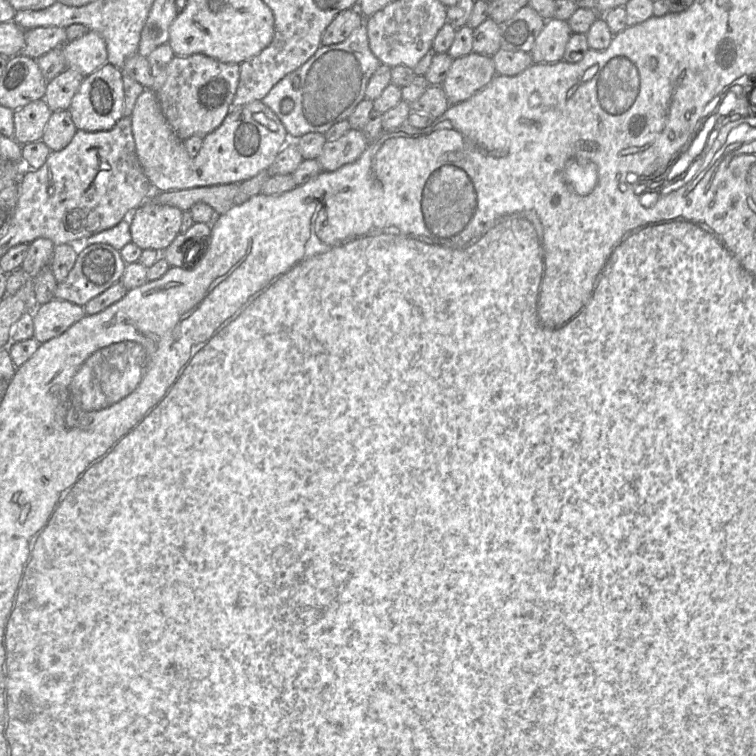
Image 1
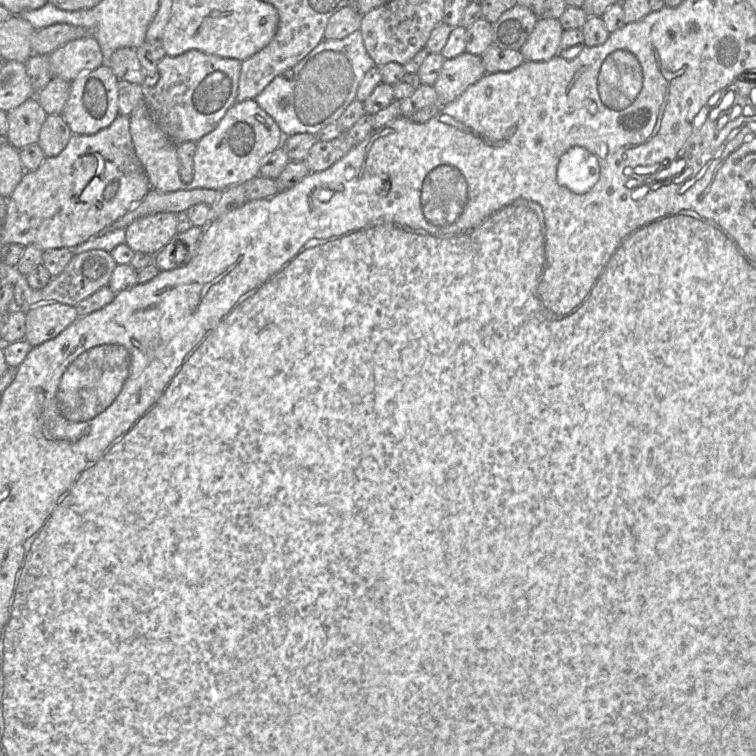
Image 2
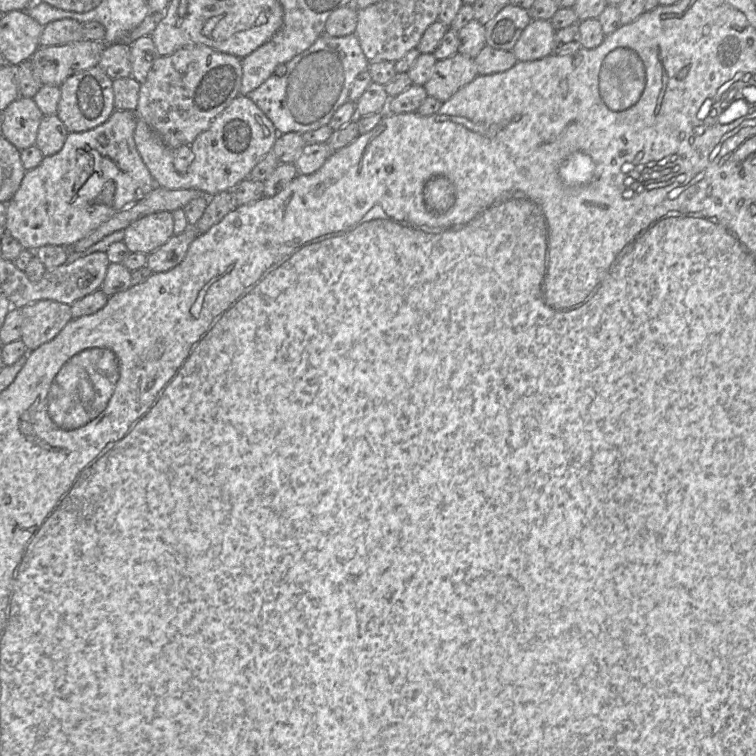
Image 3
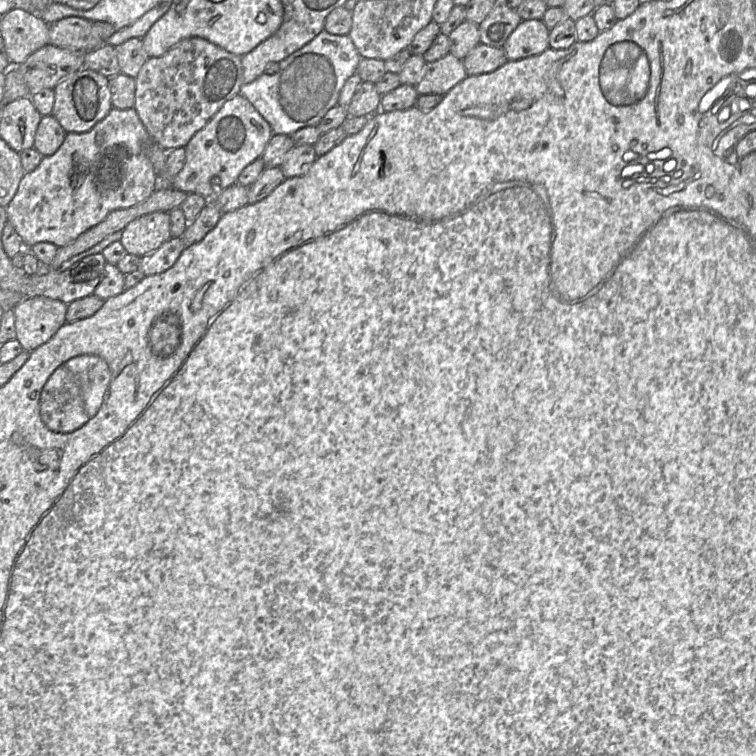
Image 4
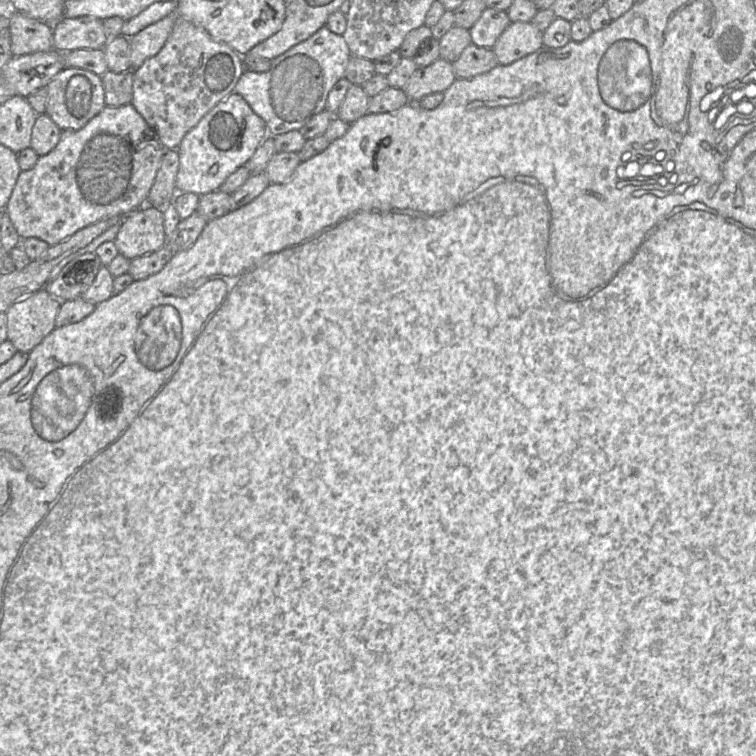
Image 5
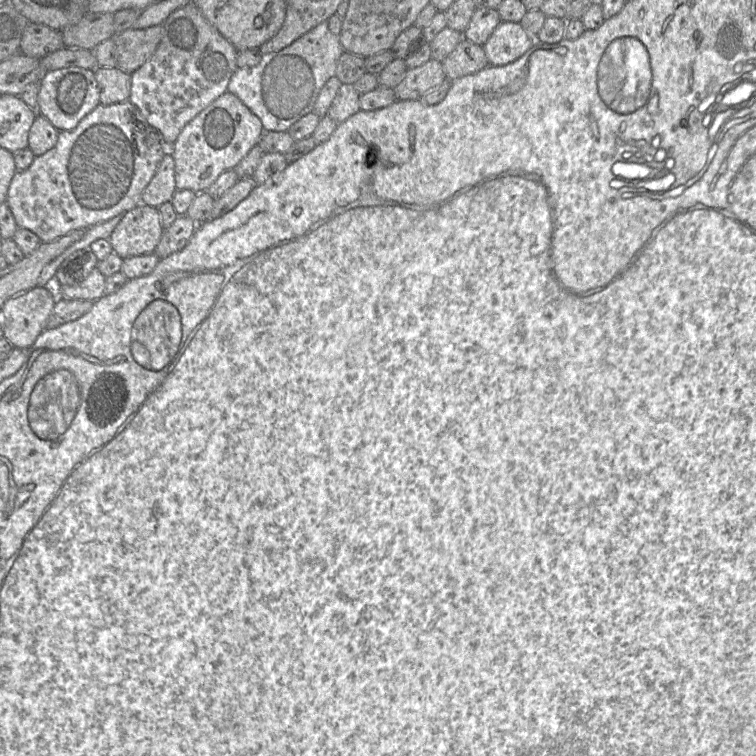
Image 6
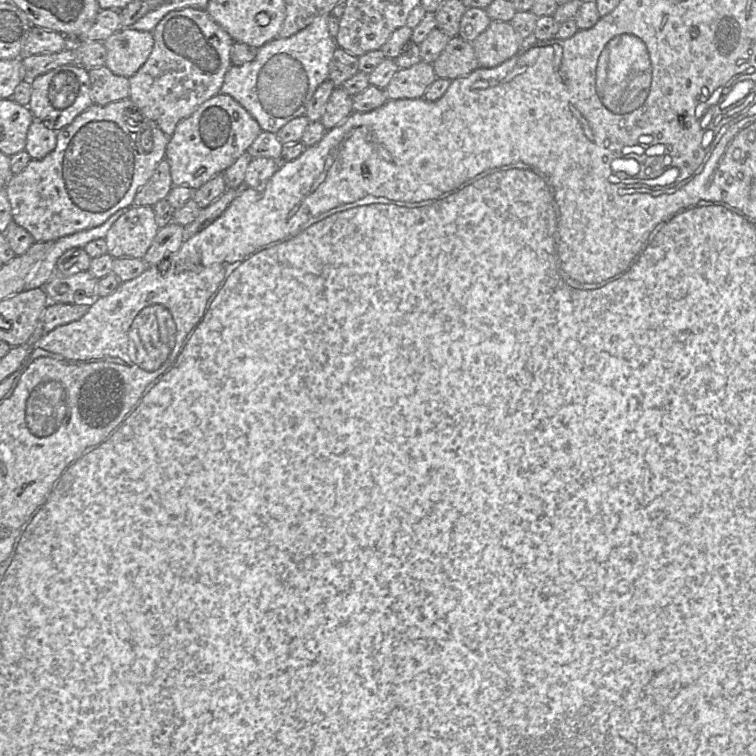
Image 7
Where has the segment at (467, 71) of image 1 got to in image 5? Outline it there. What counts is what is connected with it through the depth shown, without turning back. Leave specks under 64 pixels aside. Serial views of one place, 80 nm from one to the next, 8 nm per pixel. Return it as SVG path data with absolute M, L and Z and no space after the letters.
M438 58L428 66L419 67L403 90L409 103L418 103L427 95L445 92L456 79L452 63Z

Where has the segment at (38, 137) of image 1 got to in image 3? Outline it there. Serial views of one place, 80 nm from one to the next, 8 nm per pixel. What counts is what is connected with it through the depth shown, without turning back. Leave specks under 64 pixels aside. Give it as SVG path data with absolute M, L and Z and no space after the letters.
M19 97L2 112L3 135L18 150L35 145L43 113L33 98Z

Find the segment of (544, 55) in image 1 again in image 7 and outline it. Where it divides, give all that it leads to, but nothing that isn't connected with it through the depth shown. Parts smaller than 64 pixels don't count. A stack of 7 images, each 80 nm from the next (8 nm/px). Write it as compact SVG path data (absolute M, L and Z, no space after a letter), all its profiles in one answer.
M491 21L471 44L479 67L493 68L512 58L523 40L509 22Z

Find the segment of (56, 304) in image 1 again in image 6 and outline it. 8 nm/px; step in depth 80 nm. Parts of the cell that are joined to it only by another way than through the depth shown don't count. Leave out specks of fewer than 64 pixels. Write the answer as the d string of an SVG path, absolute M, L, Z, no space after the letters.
M36 286L1 307L3 337L14 348L29 349L45 330L58 295L51 286Z

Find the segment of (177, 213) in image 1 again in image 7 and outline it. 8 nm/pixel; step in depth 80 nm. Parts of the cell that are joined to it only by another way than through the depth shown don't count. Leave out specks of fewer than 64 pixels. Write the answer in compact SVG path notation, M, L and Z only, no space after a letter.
M131 206L108 230L107 253L114 259L143 259L158 230L152 206Z

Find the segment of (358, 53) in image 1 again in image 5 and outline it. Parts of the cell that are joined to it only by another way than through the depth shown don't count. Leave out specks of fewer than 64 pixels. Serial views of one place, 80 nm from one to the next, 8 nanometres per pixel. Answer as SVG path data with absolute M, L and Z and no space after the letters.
M324 25L305 41L272 59L268 71L261 73L245 70L234 88L234 93L241 95L251 109L264 120L267 125L268 136L299 130L313 116L326 109L328 94L338 80L345 78L346 66L351 56L343 36L333 33Z

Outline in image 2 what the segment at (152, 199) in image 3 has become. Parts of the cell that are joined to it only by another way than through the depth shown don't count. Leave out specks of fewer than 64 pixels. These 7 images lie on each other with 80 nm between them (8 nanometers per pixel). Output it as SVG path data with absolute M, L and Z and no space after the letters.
M151 188L141 202L137 203L125 215L101 230L95 236L99 237L116 229L126 229L136 219L149 214L157 212L187 212L189 207L199 203L212 205L218 199L220 192L204 188L160 192Z

